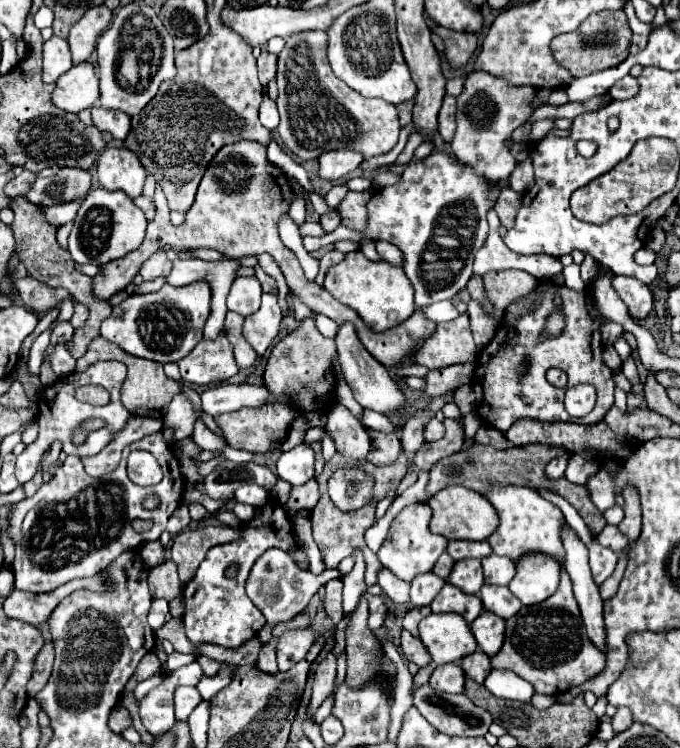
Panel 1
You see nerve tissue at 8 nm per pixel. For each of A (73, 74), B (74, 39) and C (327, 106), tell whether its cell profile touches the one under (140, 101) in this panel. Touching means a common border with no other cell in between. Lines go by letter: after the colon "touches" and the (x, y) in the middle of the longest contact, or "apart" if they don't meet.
A: touches (99, 86)
B: touches (105, 30)
C: apart

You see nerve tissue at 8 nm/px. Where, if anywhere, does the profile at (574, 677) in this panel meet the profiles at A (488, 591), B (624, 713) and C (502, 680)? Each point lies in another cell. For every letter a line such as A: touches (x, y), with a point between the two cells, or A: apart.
A: touches (515, 614)
B: apart
C: touches (518, 676)

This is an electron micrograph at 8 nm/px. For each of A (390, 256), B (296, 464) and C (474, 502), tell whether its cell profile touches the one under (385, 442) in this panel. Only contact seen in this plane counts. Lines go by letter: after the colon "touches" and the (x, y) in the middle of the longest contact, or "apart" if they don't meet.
A: apart
B: apart
C: apart

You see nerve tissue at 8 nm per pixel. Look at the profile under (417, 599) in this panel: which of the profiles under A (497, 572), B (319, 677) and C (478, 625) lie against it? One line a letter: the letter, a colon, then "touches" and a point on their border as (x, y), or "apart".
A: apart
B: apart
C: apart

